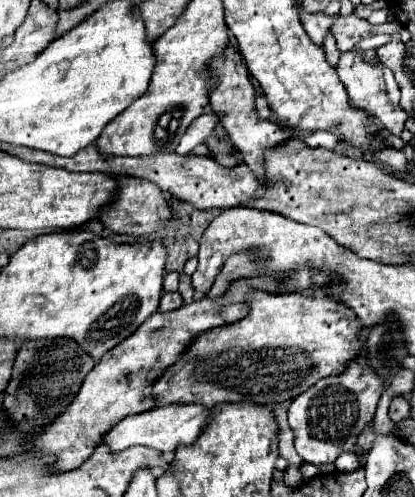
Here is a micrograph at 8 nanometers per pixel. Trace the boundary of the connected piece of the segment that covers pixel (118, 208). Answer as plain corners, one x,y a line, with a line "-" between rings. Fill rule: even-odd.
119,177
117,181
119,181
119,197
111,205
107,205
103,213
99,213
99,219
107,229
121,235
149,237
153,231
161,229
169,221
171,217
169,205
165,201
163,191
155,183
135,177

